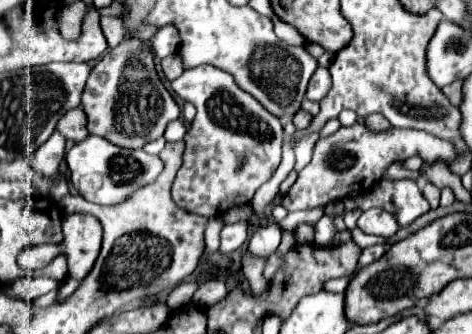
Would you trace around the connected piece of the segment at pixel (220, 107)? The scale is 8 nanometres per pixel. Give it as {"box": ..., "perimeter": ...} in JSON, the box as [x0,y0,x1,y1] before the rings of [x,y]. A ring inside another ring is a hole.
{"box":[171,64,285,216],"perimeter":[[[211,64],[187,68],[171,82],[171,88],[197,108],[197,116],[185,134],[183,164],[171,190],[175,204],[201,216],[219,216],[233,206],[249,204],[255,190],[273,176],[281,162],[285,134],[279,118],[241,90],[233,76]],[[239,118],[251,118],[251,126]]]}

